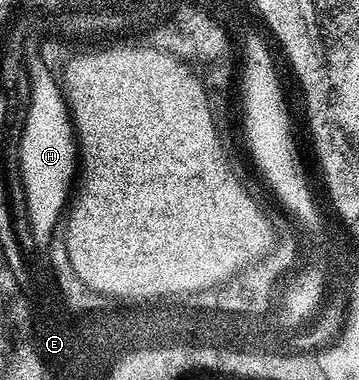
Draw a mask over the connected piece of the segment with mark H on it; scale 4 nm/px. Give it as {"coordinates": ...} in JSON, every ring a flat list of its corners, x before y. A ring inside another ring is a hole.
{"coordinates":[[32,56,26,62,27,73,31,77,31,102,29,103,27,118,23,125,19,156,20,182,24,185,25,207,27,208,26,228,31,229,31,241,37,248,46,250,56,240,55,228,60,228,65,217,65,210,69,205,69,198,73,193,73,186,77,181,77,166,80,164,79,146,77,134,67,125,67,112,69,103,61,102,56,93,55,85,51,77,48,77,49,69,44,66,41,59]]}

